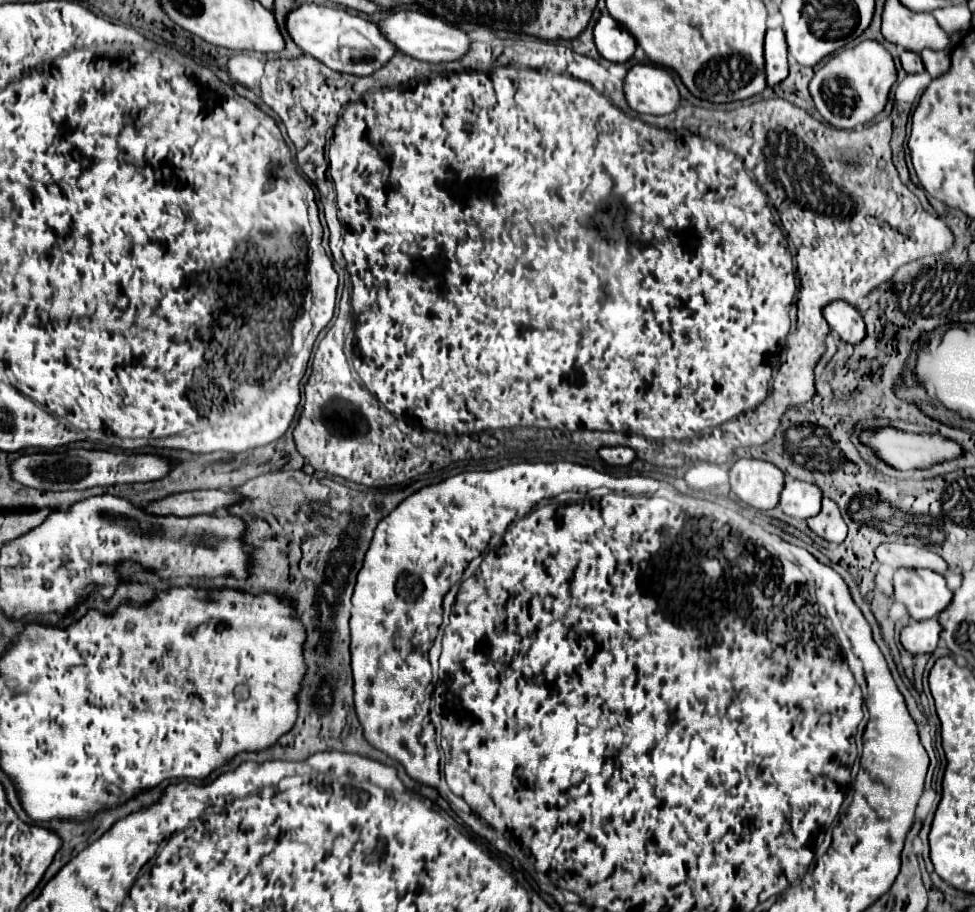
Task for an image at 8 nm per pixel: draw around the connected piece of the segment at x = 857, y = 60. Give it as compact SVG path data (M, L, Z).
M865 40L855 48L839 50L829 62L819 68L809 82L809 92L813 96L815 108L827 124L833 128L849 130L871 122L887 104L891 86L897 80L897 68L891 54L875 40Z

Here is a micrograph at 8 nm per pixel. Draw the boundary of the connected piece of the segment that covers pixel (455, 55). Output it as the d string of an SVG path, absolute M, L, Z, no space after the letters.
M397 12L379 20L377 26L381 28L381 34L385 36L385 40L389 40L399 52L425 62L459 60L469 48L469 36L463 30L443 22L441 18L427 16L423 12Z

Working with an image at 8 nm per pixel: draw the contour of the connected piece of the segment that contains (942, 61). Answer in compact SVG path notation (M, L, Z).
M925 50L925 52L921 52L921 58L923 58L925 70L931 74L931 78L941 76L943 72L947 72L947 70L949 70L949 64L951 64L949 52L933 52L933 50Z

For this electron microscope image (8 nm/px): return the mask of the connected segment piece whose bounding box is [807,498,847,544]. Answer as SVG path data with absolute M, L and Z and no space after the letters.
M823 498L821 512L817 516L809 518L807 524L817 536L821 536L823 540L829 540L829 542L839 544L847 536L847 524L843 522L837 504L833 500L829 500L829 498Z

